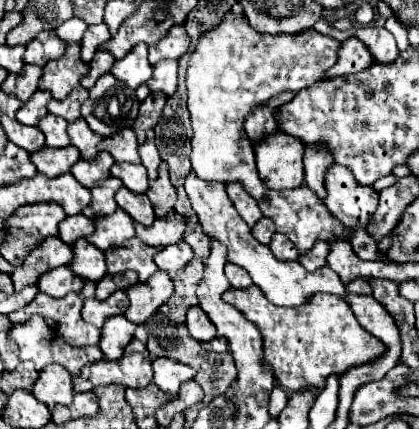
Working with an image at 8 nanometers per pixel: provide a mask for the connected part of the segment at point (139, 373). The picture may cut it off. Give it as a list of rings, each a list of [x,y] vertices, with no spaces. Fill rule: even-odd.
[[[134,338],[128,348],[124,350],[124,356],[118,360],[98,360],[94,364],[88,364],[82,368],[80,376],[74,378],[74,392],[90,392],[96,386],[106,386],[106,384],[124,384],[128,388],[144,388],[152,382],[152,360],[148,354],[148,348],[144,342]]]

